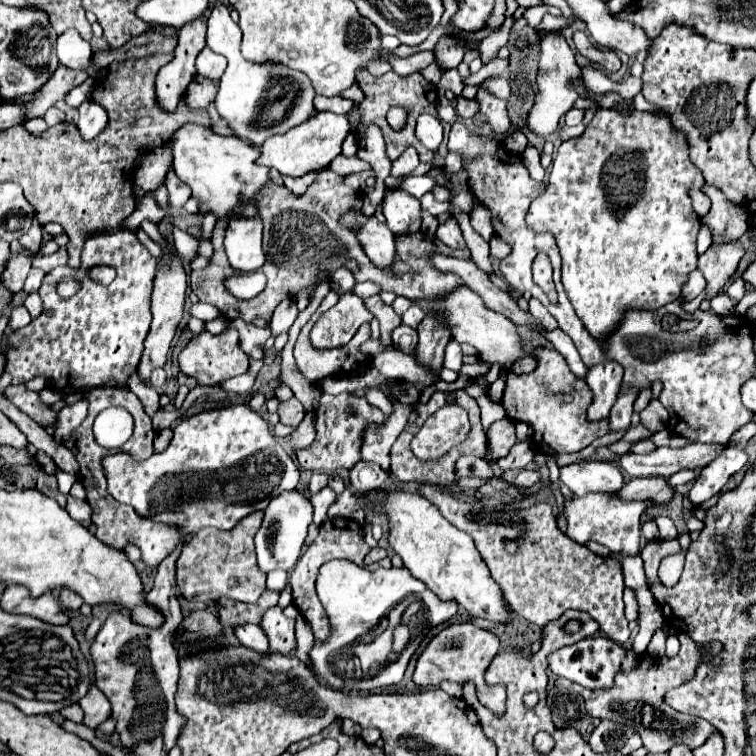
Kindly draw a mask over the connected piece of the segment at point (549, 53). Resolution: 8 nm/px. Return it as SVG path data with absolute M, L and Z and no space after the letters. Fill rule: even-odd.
M557 31L545 33L539 41L539 51L541 51L541 59L539 59L539 77L537 77L537 85L539 85L539 93L535 95L535 103L531 107L529 113L529 129L537 135L537 137L547 137L551 133L555 133L559 129L559 121L561 117L573 107L573 103L577 101L577 93L571 89L571 83L575 79L581 77L581 67L575 61L575 53L571 51L571 47L567 45L565 37Z

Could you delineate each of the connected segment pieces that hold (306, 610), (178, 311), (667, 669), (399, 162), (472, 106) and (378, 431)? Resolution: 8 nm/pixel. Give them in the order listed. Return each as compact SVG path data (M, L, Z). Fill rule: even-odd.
M335 517L335 519L327 519L321 525L319 535L313 541L313 545L297 561L297 565L291 573L291 579L289 579L291 587L293 587L293 605L309 621L313 635L315 635L315 641L323 641L323 637L327 637L327 633L331 633L331 623L327 621L327 613L323 613L323 605L315 593L315 581L317 581L317 573L319 573L321 565L331 561L331 559L349 559L349 561L357 563L359 567L363 567L363 559L369 551L371 551L371 547L365 543L363 527L349 517Z
M165 255L161 257L161 265L157 265L157 277L155 277L155 285L153 285L153 301L151 301L151 311L153 311L153 323L151 329L147 333L147 341L145 341L145 351L139 363L139 375L143 381L149 381L149 375L153 369L163 367L167 361L167 353L171 347L171 341L177 333L177 325L183 319L183 301L185 301L185 289L187 289L187 275L183 271L181 261L177 259L177 255Z
M679 633L679 641L681 641L681 651L677 657L673 657L673 659L651 657L651 655L643 653L643 657L639 657L639 663L635 665L635 669L631 673L619 671L615 675L615 683L611 689L587 689L577 683L571 683L563 677L557 679L557 685L563 685L563 687L583 695L587 713L591 717L609 719L609 721L617 721L617 723L633 727L641 735L643 747L649 753L669 751L675 743L685 743L687 747L697 749L699 745L703 745L709 739L709 735L715 731L715 727L709 721L703 721L699 717L683 715L683 713L671 709L663 701L663 695L669 689L685 683L687 679L693 677L693 673L701 661L701 651L699 651L697 643L691 641L691 637L687 637L687 633Z
M411 147L411 149L405 149L405 153L393 161L393 169L391 169L391 175L393 177L403 177L403 175L411 175L419 165L419 157L417 157L417 151Z
M459 97L459 115L461 115L463 119L471 119L471 117L475 117L477 111L479 111L479 103L477 103L475 99L467 101L467 99Z
M391 401L391 403L395 407L395 411L391 415L387 415L385 425L367 429L365 441L363 441L363 447L361 447L363 461L373 461L385 471L389 471L389 465L391 465L389 451L391 451L393 443L397 441L399 433L403 431L403 427L407 423L407 417L411 413L411 407L401 405L397 401Z

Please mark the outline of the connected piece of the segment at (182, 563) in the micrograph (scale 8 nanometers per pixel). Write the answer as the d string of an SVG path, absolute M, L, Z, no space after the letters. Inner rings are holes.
M255 511L247 517L243 517L243 521L239 521L239 525L235 525L229 531L207 527L203 531L191 535L189 541L183 545L181 555L177 559L177 589L179 589L181 597L187 601L201 601L201 603L209 603L219 597L229 597L229 599L235 599L241 603L255 603L261 597L261 593L265 591L265 573L257 567L255 545L253 545L253 537L259 531L261 519L263 519L263 511Z

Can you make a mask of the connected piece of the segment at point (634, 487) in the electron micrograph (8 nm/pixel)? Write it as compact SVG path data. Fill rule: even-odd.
M643 477L643 479L631 479L623 485L619 491L619 497L623 499L651 499L657 503L669 503L673 499L675 489L669 485L669 479L665 477Z

